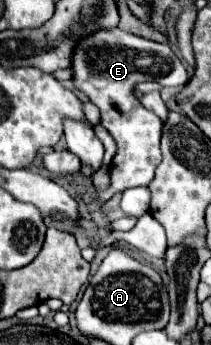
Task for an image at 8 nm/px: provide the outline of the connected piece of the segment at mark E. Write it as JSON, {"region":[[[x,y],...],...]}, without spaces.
{"region":[[[96,30],[80,38],[72,54],[72,82],[84,92],[92,104],[100,108],[102,126],[116,140],[116,156],[110,166],[110,188],[98,192],[100,202],[110,200],[116,192],[124,192],[134,186],[148,186],[154,178],[154,170],[162,160],[160,152],[160,134],[164,120],[156,118],[146,110],[140,100],[134,96],[134,86],[140,82],[160,82],[162,86],[186,86],[190,76],[182,66],[180,58],[172,52],[170,46],[158,44],[128,32],[116,30]]]}

